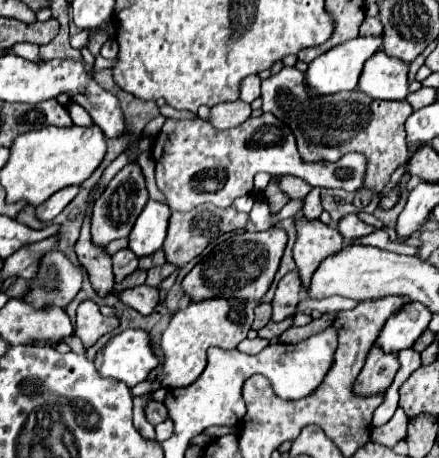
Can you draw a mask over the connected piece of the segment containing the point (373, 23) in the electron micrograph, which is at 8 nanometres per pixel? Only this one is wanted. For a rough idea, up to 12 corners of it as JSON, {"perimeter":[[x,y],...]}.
{"perimeter":[[367,16],[359,30],[361,36],[378,36],[383,24],[378,17]]}

